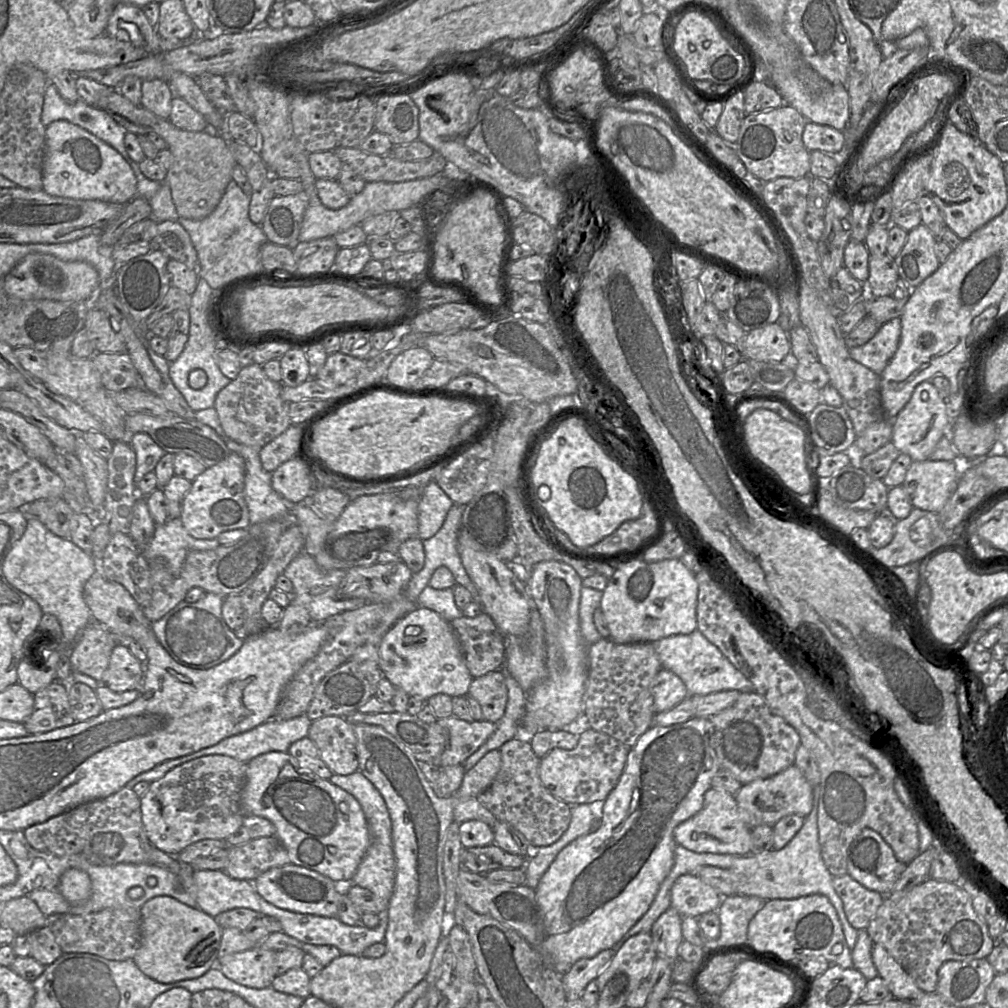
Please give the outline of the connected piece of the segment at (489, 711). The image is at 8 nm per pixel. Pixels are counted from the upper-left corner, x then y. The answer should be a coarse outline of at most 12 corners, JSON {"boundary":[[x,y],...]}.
{"boundary":[[503,669],[473,678],[468,695],[484,720],[497,723],[506,711]]}

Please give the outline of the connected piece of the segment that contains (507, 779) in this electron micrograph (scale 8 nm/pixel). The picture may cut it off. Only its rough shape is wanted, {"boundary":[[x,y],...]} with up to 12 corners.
{"boundary":[[528,739],[500,747],[479,802],[532,847],[568,829],[571,805],[542,784]]}

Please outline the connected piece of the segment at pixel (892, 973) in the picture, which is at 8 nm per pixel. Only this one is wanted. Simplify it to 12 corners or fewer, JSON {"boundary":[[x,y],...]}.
{"boundary":[[884,946],[872,959],[892,997],[914,1000],[923,991]]}

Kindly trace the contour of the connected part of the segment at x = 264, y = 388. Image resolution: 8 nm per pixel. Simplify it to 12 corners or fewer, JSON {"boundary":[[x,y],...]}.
{"boundary":[[252,363],[213,408],[230,439],[263,447],[290,425],[283,384]]}

